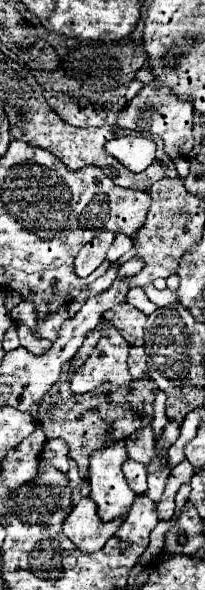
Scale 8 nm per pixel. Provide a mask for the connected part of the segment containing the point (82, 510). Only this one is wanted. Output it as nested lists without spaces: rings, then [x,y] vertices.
[[[81,498],[79,504],[75,504],[67,514],[63,532],[77,544],[81,552],[97,552],[119,530],[121,522],[123,520],[101,522],[95,502],[91,498]]]

